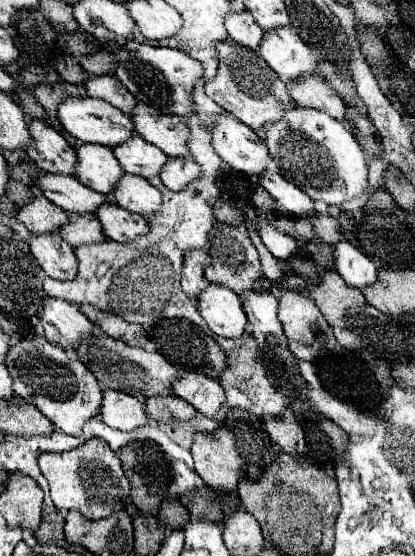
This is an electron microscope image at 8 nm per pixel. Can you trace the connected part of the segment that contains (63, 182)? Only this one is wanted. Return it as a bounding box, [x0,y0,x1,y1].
[33,173,107,213]

